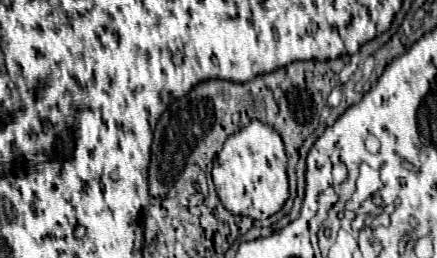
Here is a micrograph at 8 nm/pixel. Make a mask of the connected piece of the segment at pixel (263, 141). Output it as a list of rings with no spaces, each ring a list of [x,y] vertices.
[[[252,120],[248,126],[228,136],[224,148],[216,156],[212,178],[220,202],[232,214],[250,216],[254,220],[270,218],[290,198],[286,164],[288,158],[280,134],[272,126],[260,120]]]

